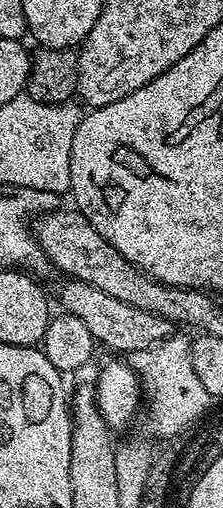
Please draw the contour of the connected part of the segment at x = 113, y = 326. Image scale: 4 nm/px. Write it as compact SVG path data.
M66 276L58 280L60 282L55 286L55 294L53 290L54 301L59 301L66 313L83 320L96 343L100 347L108 346L109 349L116 350L119 353L116 355L130 356L141 348L149 348L165 340L173 333L173 323L169 320L141 308L133 308L133 304L125 304L125 300L109 296L109 292L101 292L101 288L93 288L93 284L85 284L81 280Z

